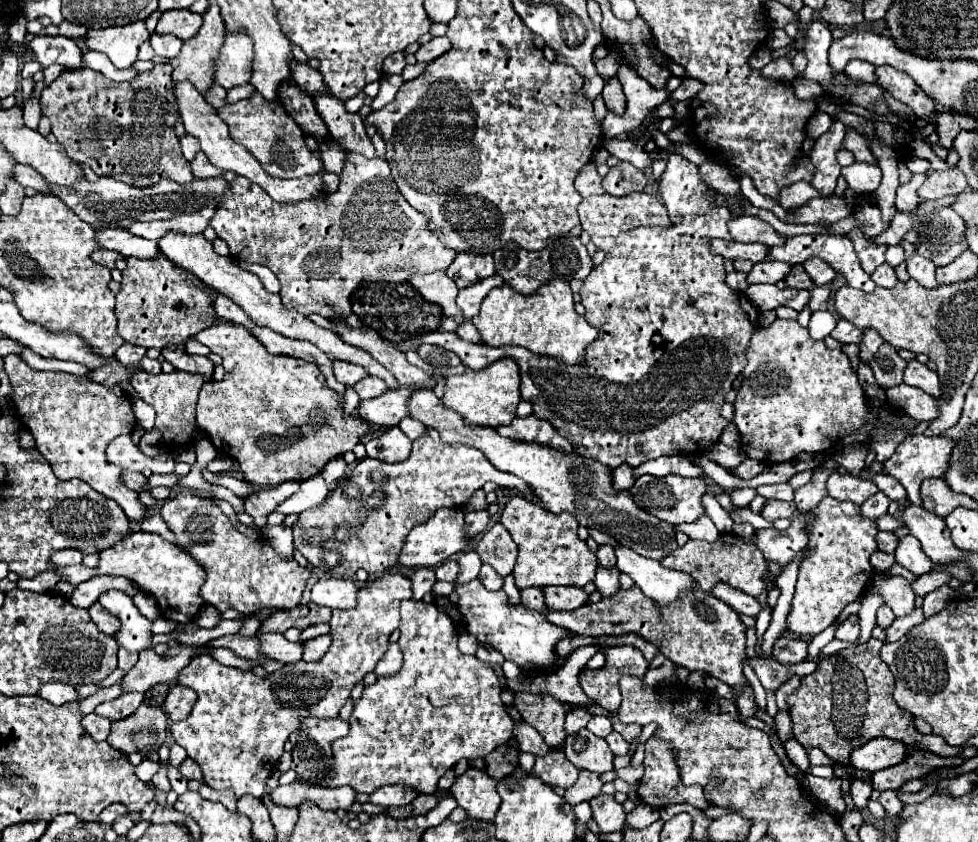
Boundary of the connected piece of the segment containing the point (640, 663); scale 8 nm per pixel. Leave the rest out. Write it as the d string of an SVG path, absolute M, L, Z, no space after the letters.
M633 646L601 648L605 652L606 663L599 670L587 670L579 676L583 692L603 706L607 712L615 712L621 704L621 692L617 682L623 674L645 674L649 662Z

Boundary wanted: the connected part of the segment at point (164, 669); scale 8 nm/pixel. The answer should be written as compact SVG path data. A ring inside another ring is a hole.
M193 646L171 648L165 656L155 654L155 650L143 650L137 664L119 680L123 692L147 692L151 686L161 682L175 682L181 668L189 664L195 656Z

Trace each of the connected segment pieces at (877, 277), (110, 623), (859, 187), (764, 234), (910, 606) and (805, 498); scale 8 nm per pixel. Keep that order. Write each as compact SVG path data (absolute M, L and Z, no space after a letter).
M881 264L875 272L873 272L873 282L877 286L883 286L883 288L891 288L893 284L897 284L897 276L895 276L895 270L889 266L889 264Z
M95 602L87 612L89 612L91 620L97 624L97 628L99 628L101 632L105 632L105 634L109 634L109 636L113 636L113 634L117 632L117 628L119 628L117 618L111 616L99 602Z
M855 162L851 166L845 166L841 170L841 176L847 180L849 188L855 192L865 192L865 190L877 190L881 182L881 170L877 164L865 164L865 162Z
M735 216L729 220L729 232L737 242L759 242L765 246L781 246L785 238L781 238L767 222L753 216Z
M875 574L873 582L869 584L869 590L881 592L885 604L893 610L897 618L909 616L915 610L915 594L903 576L893 576L889 580L883 580L881 574Z
M827 458L827 460L823 460L823 466L825 466L823 472L815 472L813 478L811 478L811 482L807 482L805 486L801 486L801 488L795 490L795 504L797 504L799 512L813 510L821 502L821 498L827 496L825 480L827 480L827 476L831 472L837 470L839 464L833 458Z

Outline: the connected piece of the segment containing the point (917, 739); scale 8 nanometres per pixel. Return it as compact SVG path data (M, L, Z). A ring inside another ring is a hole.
M869 638L865 644L855 644L841 650L837 656L841 664L845 664L845 676L833 676L831 668L823 668L823 660L817 662L817 670L801 680L801 686L787 698L791 722L793 722L793 738L805 746L821 748L829 758L841 764L849 764L849 752L861 746L871 738L885 736L901 740L905 746L925 746L925 750L939 756L959 756L961 746L949 746L941 736L923 736L915 732L909 724L911 714L901 710L893 700L895 680L887 664L879 658L881 640ZM819 684L819 686L815 686Z

